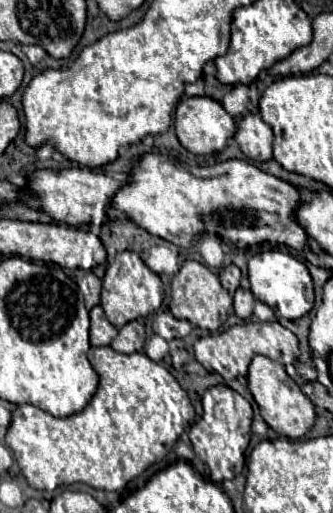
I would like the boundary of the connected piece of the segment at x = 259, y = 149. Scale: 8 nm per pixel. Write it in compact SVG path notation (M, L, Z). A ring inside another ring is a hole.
M247 113L239 121L239 129L233 139L239 143L243 155L251 161L263 163L273 157L273 129L255 113Z

